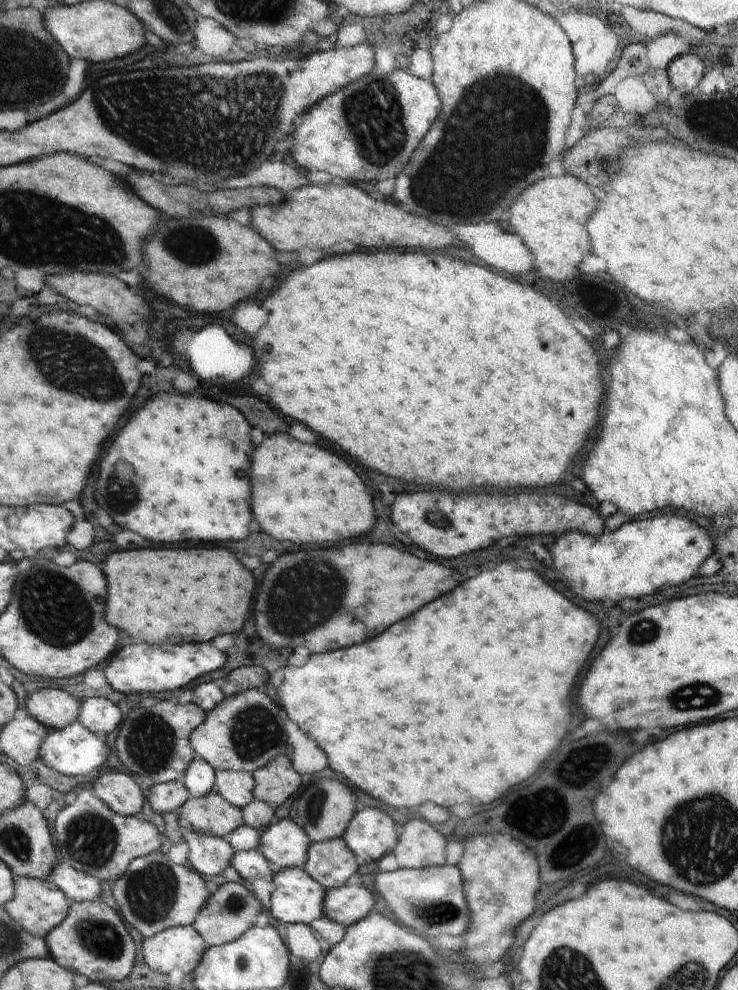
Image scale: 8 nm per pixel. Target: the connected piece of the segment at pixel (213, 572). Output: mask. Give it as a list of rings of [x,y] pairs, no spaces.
[[[220,546],[118,550],[106,558],[104,574],[108,574],[108,622],[120,630],[126,630],[130,636],[142,636],[142,642],[146,644],[184,644],[192,642],[192,638],[194,642],[206,642],[206,626],[208,640],[220,636],[222,632],[236,634],[244,626],[254,592],[252,572],[242,566],[242,562],[228,548]]]

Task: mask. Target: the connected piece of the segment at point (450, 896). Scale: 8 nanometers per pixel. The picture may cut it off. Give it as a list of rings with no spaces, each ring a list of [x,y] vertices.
[[[446,864],[412,869],[400,867],[394,871],[376,874],[374,887],[394,914],[394,920],[397,916],[398,924],[420,938],[428,940],[439,934],[463,936],[470,926],[470,912],[458,867]]]

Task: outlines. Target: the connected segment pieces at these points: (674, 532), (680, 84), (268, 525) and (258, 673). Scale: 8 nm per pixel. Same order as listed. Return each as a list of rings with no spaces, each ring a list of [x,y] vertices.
[[[662,514],[646,522],[626,522],[616,534],[608,528],[598,536],[566,532],[556,540],[552,556],[554,566],[584,600],[622,600],[650,596],[664,584],[678,586],[688,582],[712,554],[712,548],[714,544],[708,532],[696,522],[674,514]]]
[[[694,52],[688,54],[682,54],[682,56],[677,56],[672,60],[667,68],[668,71],[668,80],[672,82],[672,88],[678,88],[685,93],[692,92],[704,72],[706,72],[706,66]]]
[[[270,434],[254,448],[250,466],[252,510],[260,528],[276,540],[294,544],[338,542],[370,532],[374,506],[362,480],[336,454],[302,444],[288,434]]]
[[[251,665],[235,669],[219,684],[223,694],[230,697],[249,689],[262,689],[271,679],[264,667]]]

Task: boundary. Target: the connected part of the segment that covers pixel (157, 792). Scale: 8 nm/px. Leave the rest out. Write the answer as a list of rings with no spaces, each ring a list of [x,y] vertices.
[[[182,781],[156,783],[150,790],[148,800],[156,812],[178,813],[181,807],[189,800],[190,795]]]

